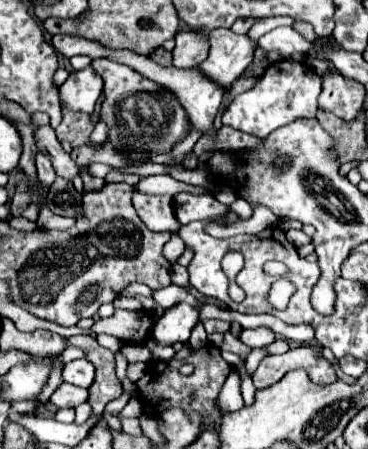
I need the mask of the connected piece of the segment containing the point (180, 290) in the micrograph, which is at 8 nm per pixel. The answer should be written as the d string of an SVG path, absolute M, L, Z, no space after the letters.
M170 284L161 290L155 291L153 298L164 309L169 309L178 302L198 305L197 299L187 292L184 287Z

